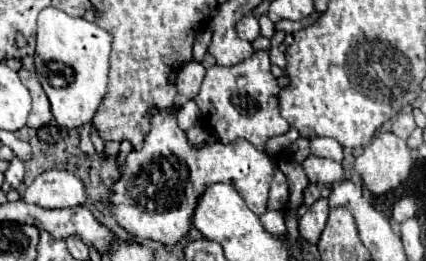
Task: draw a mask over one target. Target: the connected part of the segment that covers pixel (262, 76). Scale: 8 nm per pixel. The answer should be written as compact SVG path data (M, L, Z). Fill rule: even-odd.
M255 51L249 59L231 67L213 65L207 69L203 85L195 97L195 103L199 105L203 113L205 125L213 133L217 133L219 141L231 143L243 137L255 143L255 147L265 151L265 141L269 137L289 131L289 123L279 115L279 107L275 99L275 91L279 91L279 85L269 69L271 69L271 63L267 57L267 51ZM239 77L247 79L245 87L237 85Z

